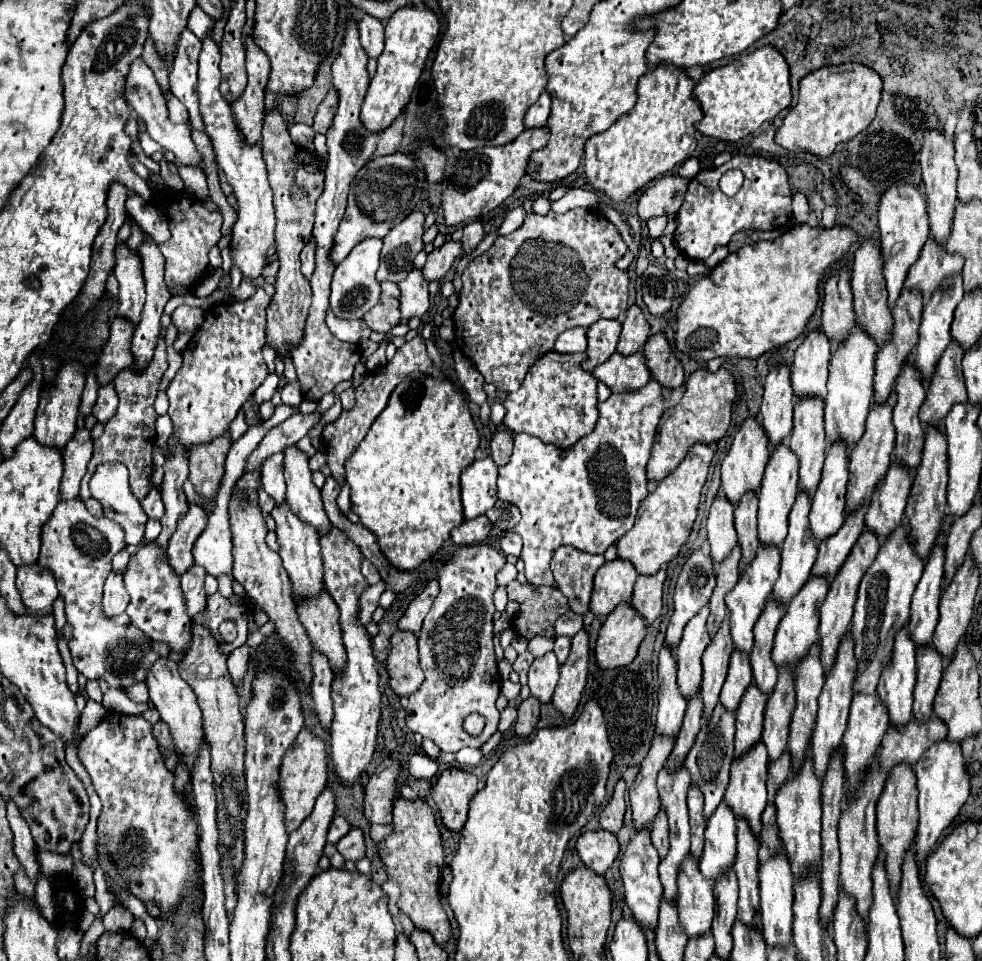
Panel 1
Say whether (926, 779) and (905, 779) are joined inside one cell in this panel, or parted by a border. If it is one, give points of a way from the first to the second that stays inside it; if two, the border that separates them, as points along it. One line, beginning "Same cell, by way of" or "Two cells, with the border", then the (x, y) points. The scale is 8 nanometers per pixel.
Two cells, with the border (913, 768), (916, 776), (916, 787), (918, 790), (918, 824), (916, 829), (916, 838), (913, 847), (913, 852)

